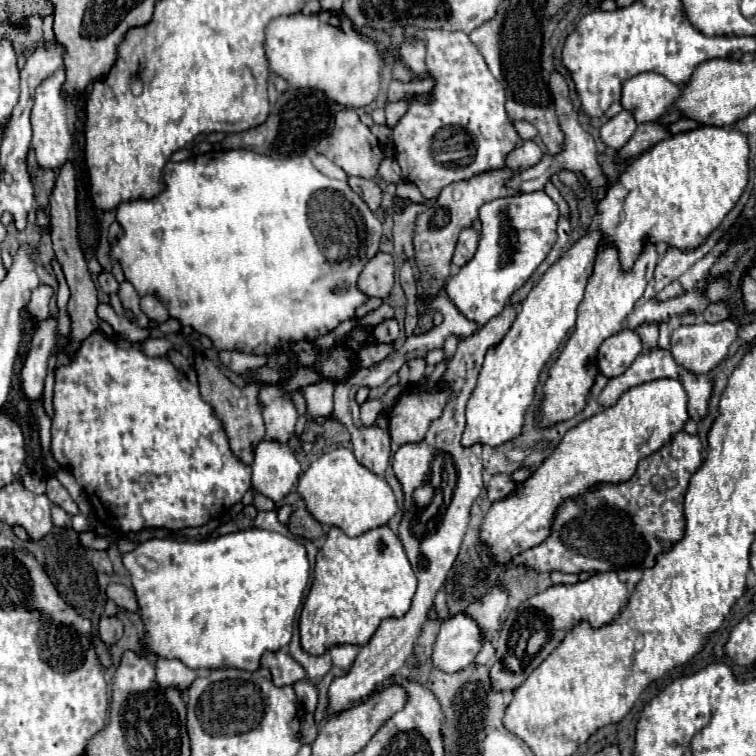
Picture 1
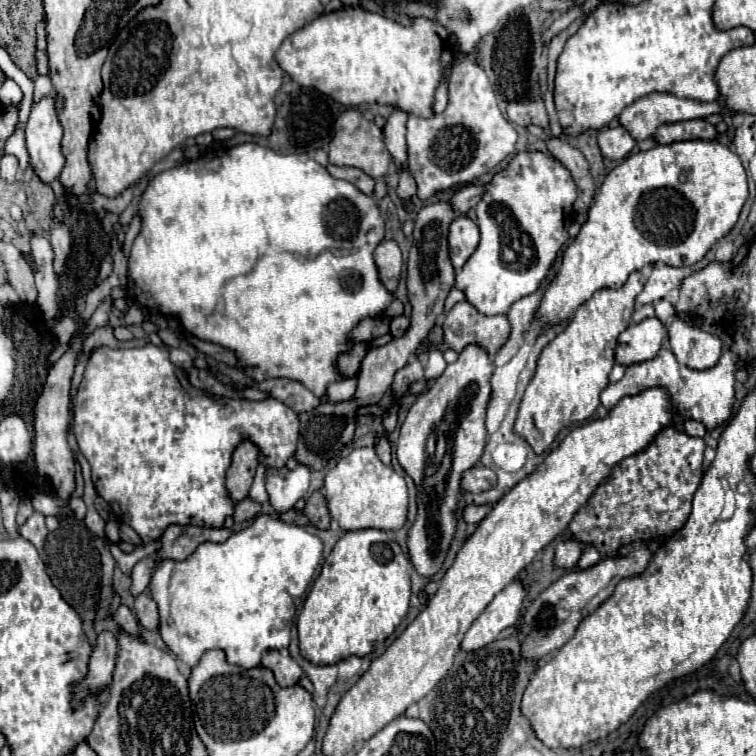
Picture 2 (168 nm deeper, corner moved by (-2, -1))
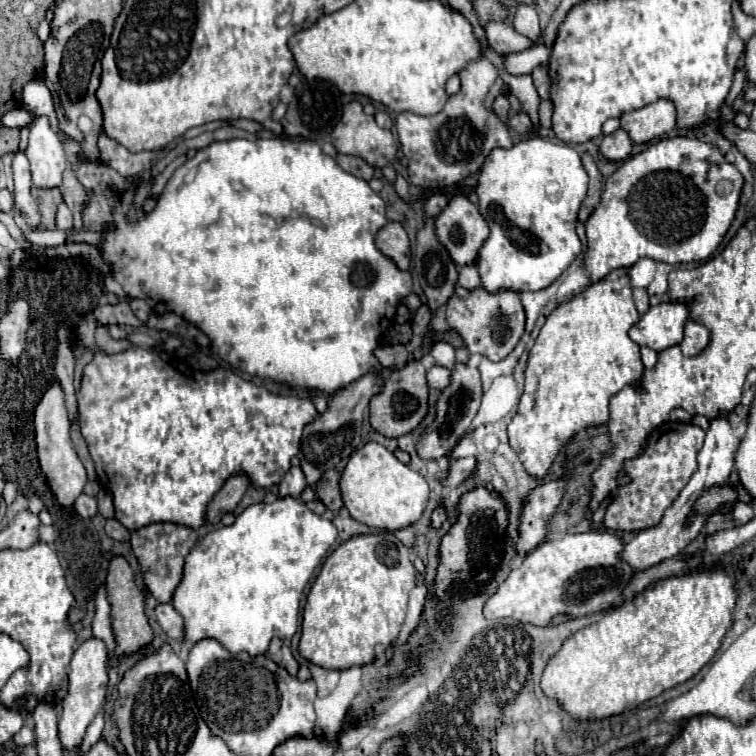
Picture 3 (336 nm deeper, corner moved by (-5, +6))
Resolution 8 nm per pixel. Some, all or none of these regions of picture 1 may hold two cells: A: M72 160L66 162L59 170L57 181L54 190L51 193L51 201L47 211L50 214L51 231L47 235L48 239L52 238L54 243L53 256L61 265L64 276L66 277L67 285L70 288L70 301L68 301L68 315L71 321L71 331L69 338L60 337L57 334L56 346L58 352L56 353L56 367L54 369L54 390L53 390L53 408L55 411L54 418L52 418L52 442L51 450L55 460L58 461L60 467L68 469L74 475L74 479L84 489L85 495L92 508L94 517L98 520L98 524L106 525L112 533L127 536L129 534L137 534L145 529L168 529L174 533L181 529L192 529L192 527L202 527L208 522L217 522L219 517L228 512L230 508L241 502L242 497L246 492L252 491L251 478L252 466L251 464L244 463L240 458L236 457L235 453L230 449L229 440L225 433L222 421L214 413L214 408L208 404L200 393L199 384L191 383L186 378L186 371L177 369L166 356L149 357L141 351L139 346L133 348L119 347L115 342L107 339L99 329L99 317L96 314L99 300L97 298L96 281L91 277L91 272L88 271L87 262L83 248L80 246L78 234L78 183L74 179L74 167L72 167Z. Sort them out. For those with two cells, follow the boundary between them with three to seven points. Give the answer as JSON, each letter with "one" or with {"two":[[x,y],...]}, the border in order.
{"A":{"two":[[98,329],[96,328],[88,335],[73,351],[69,351],[66,348],[69,337]]}}

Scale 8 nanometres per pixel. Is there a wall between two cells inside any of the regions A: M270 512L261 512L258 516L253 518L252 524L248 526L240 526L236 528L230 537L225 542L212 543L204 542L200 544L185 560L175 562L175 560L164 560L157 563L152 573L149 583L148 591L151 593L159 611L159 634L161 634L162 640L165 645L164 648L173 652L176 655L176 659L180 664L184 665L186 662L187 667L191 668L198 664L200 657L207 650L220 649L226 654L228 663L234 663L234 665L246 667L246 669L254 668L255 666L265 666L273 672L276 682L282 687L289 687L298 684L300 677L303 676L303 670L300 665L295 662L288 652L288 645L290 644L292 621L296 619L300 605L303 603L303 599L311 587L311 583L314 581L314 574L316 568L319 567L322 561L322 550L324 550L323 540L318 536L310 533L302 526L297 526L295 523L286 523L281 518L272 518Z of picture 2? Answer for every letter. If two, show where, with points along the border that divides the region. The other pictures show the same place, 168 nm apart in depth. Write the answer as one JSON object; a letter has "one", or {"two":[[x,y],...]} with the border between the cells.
{"A":{"two":[[286,649],[267,649],[260,656],[261,664]]}}

